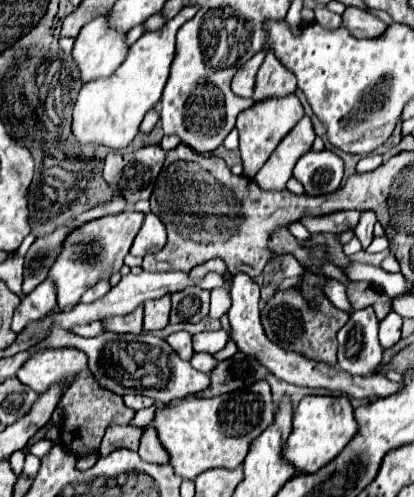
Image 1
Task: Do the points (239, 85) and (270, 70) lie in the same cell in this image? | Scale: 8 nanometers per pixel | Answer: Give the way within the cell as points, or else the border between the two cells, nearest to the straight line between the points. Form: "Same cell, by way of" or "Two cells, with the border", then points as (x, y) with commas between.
Two cells, with the border (251, 99), (251, 97), (253, 96), (253, 89), (256, 85), (257, 71), (260, 69), (260, 66), (262, 66), (262, 62), (266, 57), (266, 51)

